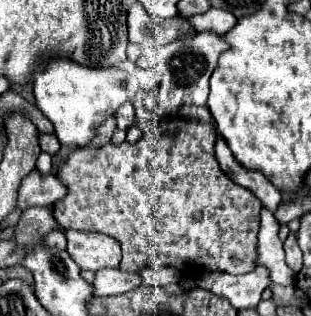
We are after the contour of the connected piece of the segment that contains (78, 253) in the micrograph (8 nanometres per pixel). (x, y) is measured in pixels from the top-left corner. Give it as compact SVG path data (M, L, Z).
M66 230L66 238L68 238L68 254L82 270L96 272L102 268L120 266L122 250L114 238L106 234L78 230Z

